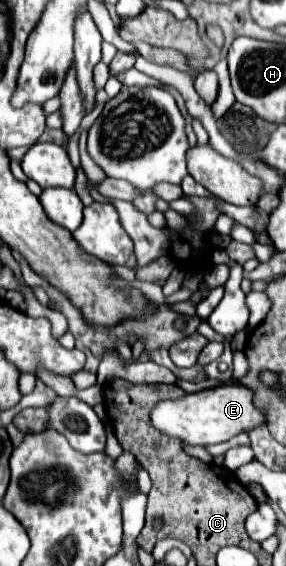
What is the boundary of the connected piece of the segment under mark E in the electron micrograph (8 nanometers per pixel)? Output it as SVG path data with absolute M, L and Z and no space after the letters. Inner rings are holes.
M228 383L212 389L204 389L198 393L184 395L182 399L166 399L160 401L152 411L152 425L170 435L180 437L184 443L192 445L214 445L232 439L238 433L248 433L250 429L266 423L266 415L262 409L254 405L254 391L250 387Z

